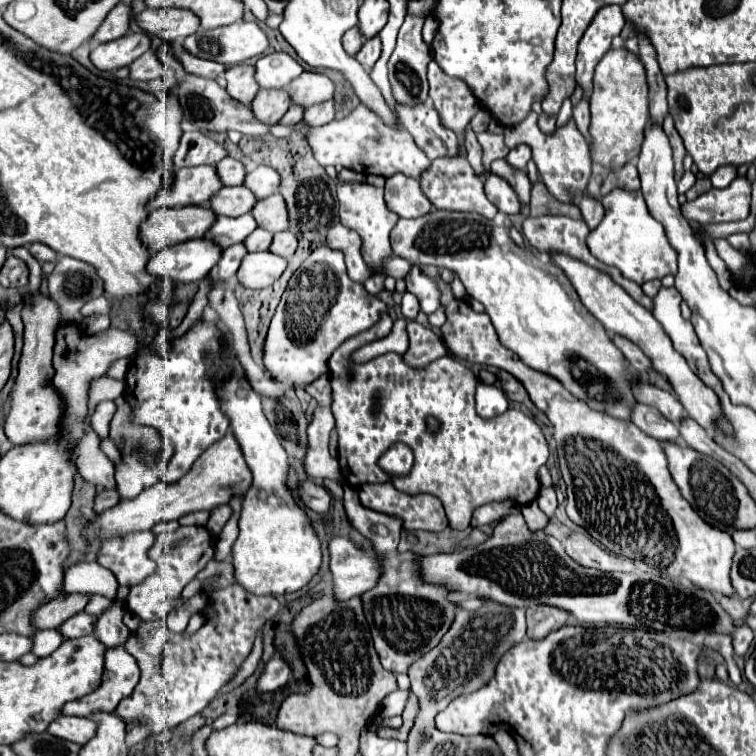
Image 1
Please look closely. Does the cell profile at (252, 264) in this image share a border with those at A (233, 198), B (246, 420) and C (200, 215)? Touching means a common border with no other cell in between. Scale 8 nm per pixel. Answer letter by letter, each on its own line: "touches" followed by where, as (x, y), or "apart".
A: apart
B: apart
C: apart

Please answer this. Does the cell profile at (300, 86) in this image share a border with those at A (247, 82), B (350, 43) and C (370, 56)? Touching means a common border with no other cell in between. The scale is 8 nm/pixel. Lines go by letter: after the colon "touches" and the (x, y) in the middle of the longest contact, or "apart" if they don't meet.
A: apart
B: apart
C: apart

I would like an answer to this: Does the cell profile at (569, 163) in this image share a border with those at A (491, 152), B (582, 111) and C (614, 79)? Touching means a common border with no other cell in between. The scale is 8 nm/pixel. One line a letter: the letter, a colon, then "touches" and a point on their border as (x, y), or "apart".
A: touches (504, 142)
B: touches (580, 131)
C: touches (591, 155)

